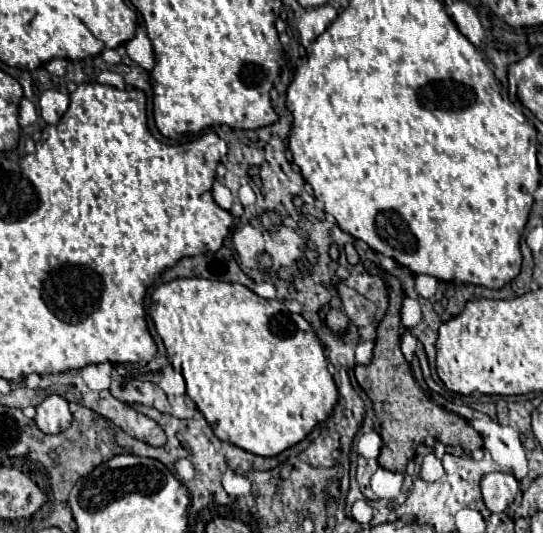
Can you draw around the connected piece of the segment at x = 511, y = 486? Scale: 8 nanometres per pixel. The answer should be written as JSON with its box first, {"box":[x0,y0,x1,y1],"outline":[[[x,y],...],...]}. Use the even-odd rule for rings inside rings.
{"box":[481,471,519,513],"outline":[[[495,471],[495,473],[487,473],[481,479],[481,491],[487,509],[491,513],[501,513],[513,503],[519,491],[519,483],[511,473]]]}

